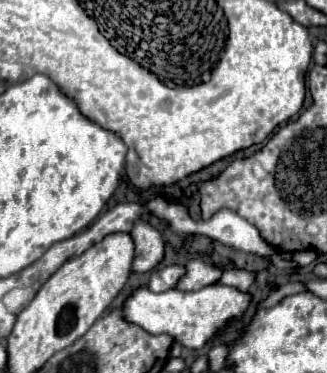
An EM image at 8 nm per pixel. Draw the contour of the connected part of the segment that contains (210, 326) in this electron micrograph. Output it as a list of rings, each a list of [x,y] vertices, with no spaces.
[[[210,285],[200,291],[170,289],[162,293],[152,293],[148,287],[138,287],[124,299],[120,309],[122,309],[122,319],[126,319],[126,323],[134,323],[152,335],[166,333],[188,349],[200,349],[230,319],[238,319],[246,311],[248,303],[250,303],[248,293],[242,293],[226,285]]]

